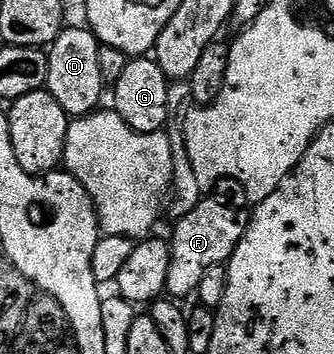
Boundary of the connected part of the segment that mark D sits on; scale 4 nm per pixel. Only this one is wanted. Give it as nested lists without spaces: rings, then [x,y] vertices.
[[[66,28],[48,47],[49,67],[45,85],[49,94],[55,96],[55,100],[59,100],[61,107],[71,116],[94,113],[102,105],[101,93],[107,90],[105,77],[99,68],[99,52],[102,48],[93,31],[88,28]]]

